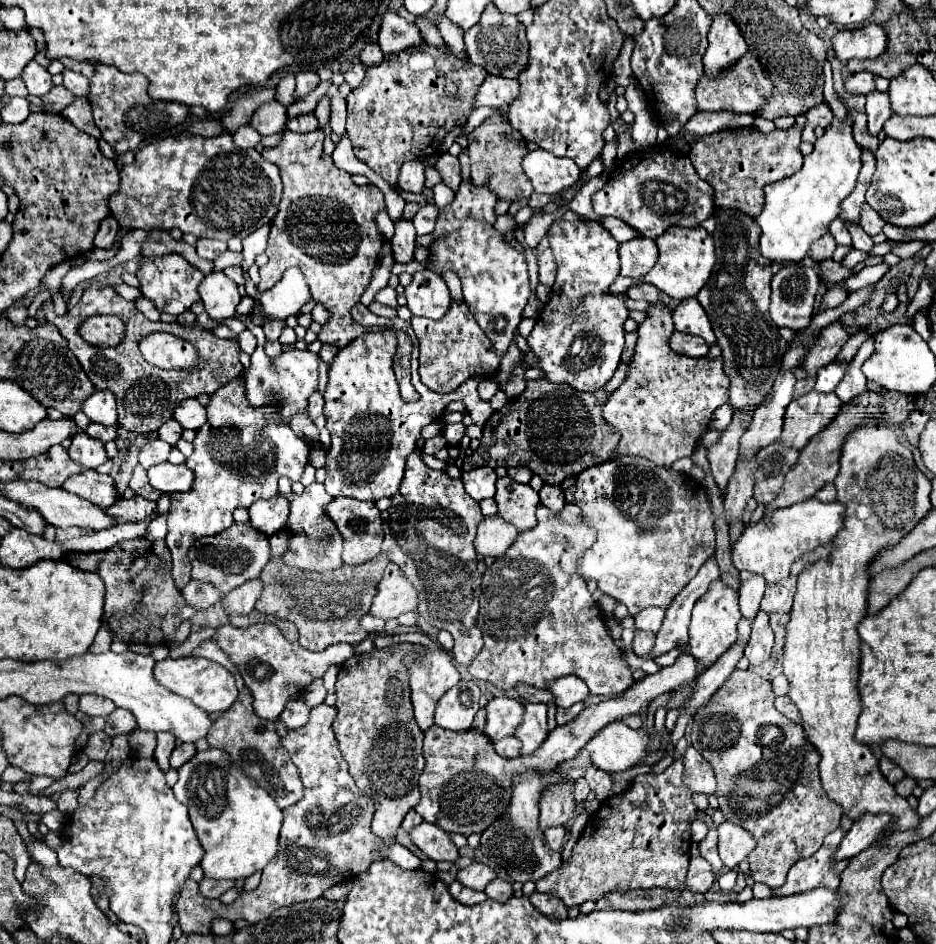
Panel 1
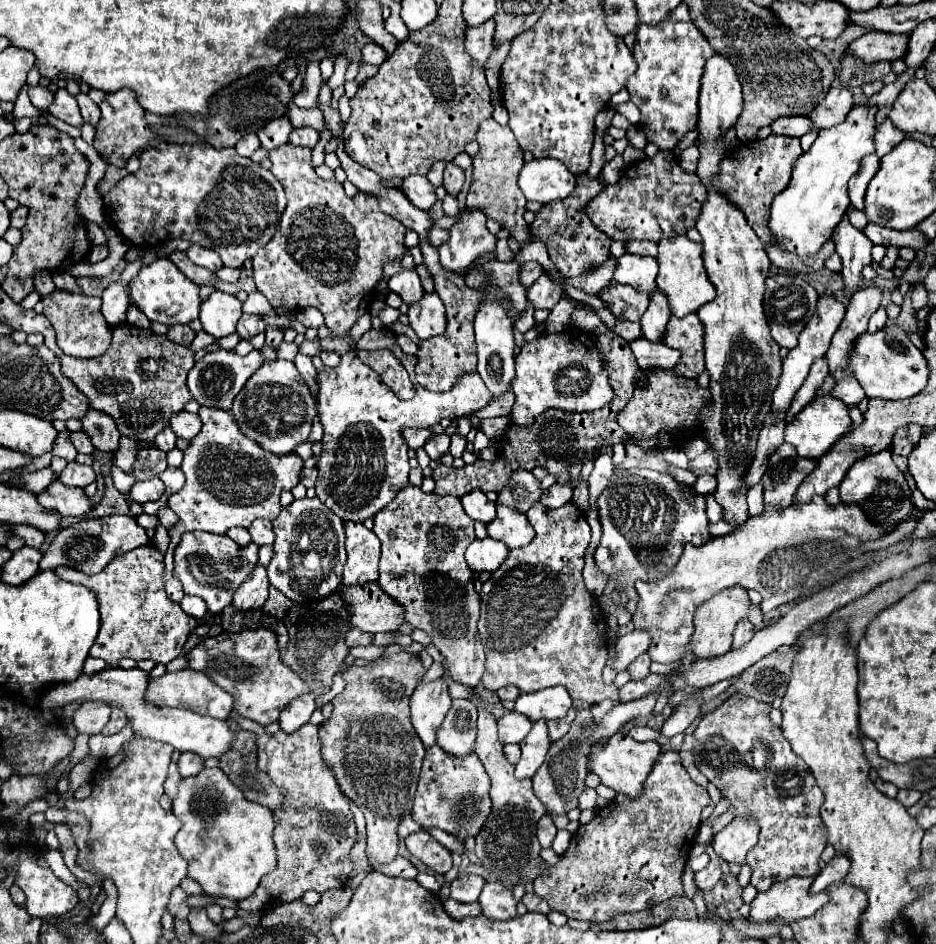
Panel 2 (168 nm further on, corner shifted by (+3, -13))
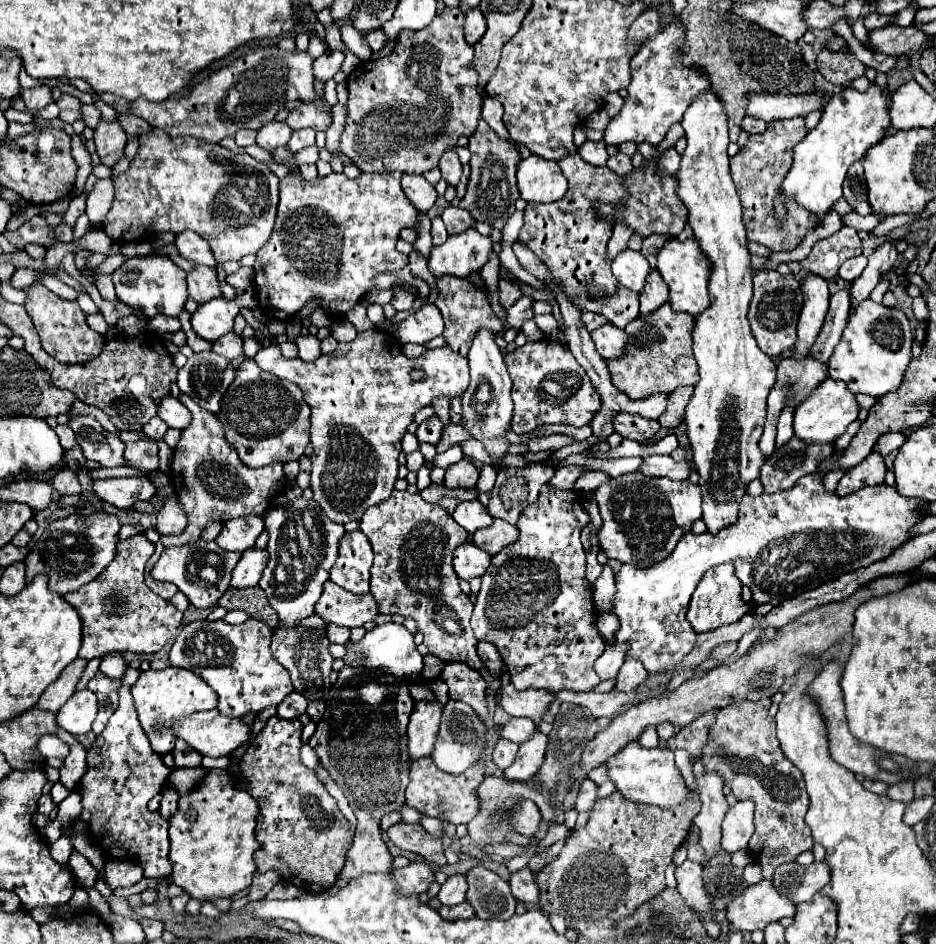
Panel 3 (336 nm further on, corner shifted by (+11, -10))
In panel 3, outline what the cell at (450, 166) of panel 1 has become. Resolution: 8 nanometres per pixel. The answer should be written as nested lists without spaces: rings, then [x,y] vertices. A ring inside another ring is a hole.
[[[445,151],[445,155],[441,157],[439,161],[439,169],[441,169],[441,175],[443,179],[449,183],[449,185],[457,185],[459,183],[459,177],[461,177],[461,163],[459,163],[459,157],[455,151]]]

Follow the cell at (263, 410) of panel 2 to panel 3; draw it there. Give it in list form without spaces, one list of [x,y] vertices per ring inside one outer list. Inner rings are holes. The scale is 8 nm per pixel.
[[[245,359],[237,369],[237,379],[221,399],[217,413],[225,429],[225,439],[237,449],[249,467],[263,467],[275,461],[293,461],[309,443],[309,405],[303,401],[299,385],[261,371],[253,359]]]

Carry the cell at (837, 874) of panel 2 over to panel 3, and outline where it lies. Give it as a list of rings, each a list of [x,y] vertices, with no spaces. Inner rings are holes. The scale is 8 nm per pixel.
[[[815,861],[809,867],[803,867],[799,863],[781,865],[775,875],[773,883],[793,899],[793,903],[803,903],[813,897],[813,893],[821,891],[831,881],[831,871],[825,865],[825,861]]]

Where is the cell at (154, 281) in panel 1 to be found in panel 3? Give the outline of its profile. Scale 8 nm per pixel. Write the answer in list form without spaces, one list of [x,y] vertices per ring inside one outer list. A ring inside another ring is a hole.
[[[167,255],[131,257],[111,277],[115,283],[117,297],[125,305],[141,309],[147,317],[155,317],[155,315],[179,317],[179,313],[185,309],[185,301],[187,301],[185,271],[177,267]]]

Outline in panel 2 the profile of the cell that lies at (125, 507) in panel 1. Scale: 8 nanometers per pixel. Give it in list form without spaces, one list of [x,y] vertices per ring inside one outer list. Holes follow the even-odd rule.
[[[103,516],[103,518],[89,518],[89,520],[85,518],[55,534],[51,546],[47,548],[47,552],[39,562],[39,570],[55,570],[57,566],[69,566],[85,574],[97,574],[117,554],[125,554],[147,542],[149,538],[145,530],[137,524],[135,516]]]

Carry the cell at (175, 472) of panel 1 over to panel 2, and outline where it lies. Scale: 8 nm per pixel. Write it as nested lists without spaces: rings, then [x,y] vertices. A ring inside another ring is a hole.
[[[151,478],[151,480],[143,480],[143,482],[135,482],[133,488],[129,490],[129,498],[133,502],[151,502],[151,500],[159,500],[165,492],[165,486],[159,478]]]

